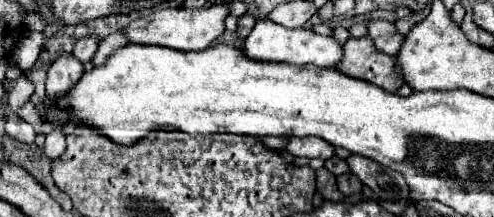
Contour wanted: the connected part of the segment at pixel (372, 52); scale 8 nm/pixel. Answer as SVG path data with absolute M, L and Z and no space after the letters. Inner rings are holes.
M369 36L351 38L343 44L343 60L335 66L351 78L371 82L387 92L397 92L405 82L395 74L395 56L387 56L375 48Z

